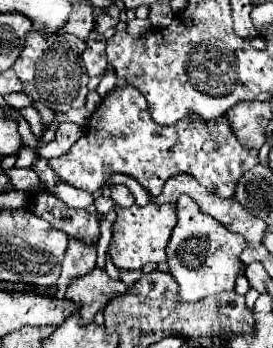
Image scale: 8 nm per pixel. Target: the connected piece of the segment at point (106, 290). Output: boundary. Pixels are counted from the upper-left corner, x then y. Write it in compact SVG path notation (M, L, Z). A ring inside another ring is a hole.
M92 268L88 274L80 278L72 278L66 296L74 302L82 302L82 318L84 322L92 322L94 314L106 306L106 302L116 294L124 292L126 286L120 280L114 280L102 268Z

